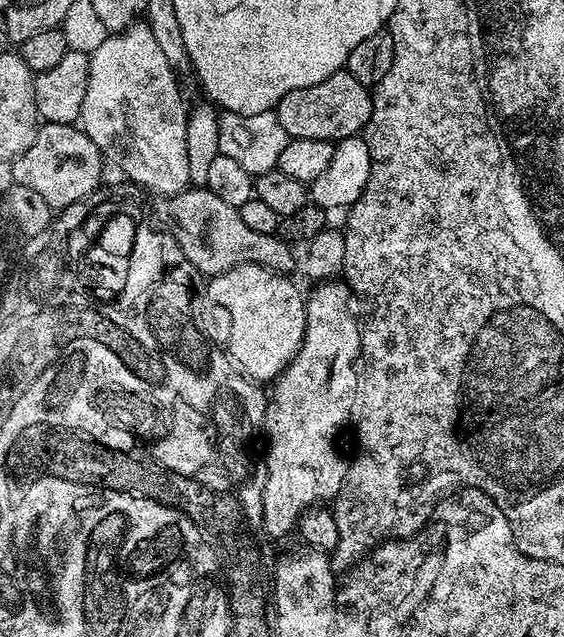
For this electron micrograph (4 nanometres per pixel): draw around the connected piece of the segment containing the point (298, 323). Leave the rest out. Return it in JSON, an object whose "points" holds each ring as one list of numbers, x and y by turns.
{"points":[[246,263,206,280,206,298,224,306,232,318,232,331,225,342,226,350,238,370,252,381,278,379,303,343,307,316,305,295,287,279,290,278,286,274]]}

